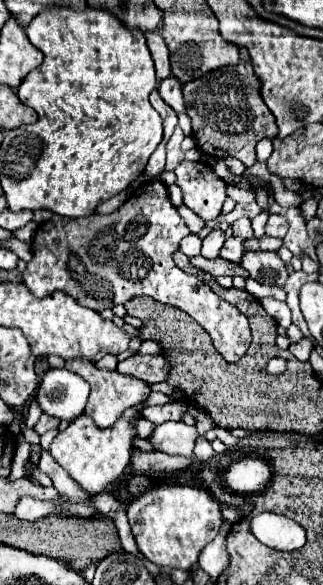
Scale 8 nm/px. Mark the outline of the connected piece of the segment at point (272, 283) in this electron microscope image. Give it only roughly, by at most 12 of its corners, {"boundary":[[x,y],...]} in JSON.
{"boundary":[[244,253],[240,265],[252,279],[282,287],[286,265],[276,253]]}

